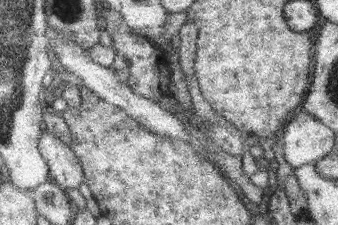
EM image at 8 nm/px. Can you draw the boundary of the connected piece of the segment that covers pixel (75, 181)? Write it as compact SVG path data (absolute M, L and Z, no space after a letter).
M45 129L39 147L49 163L52 180L64 189L76 189L85 183L84 166L71 146Z

